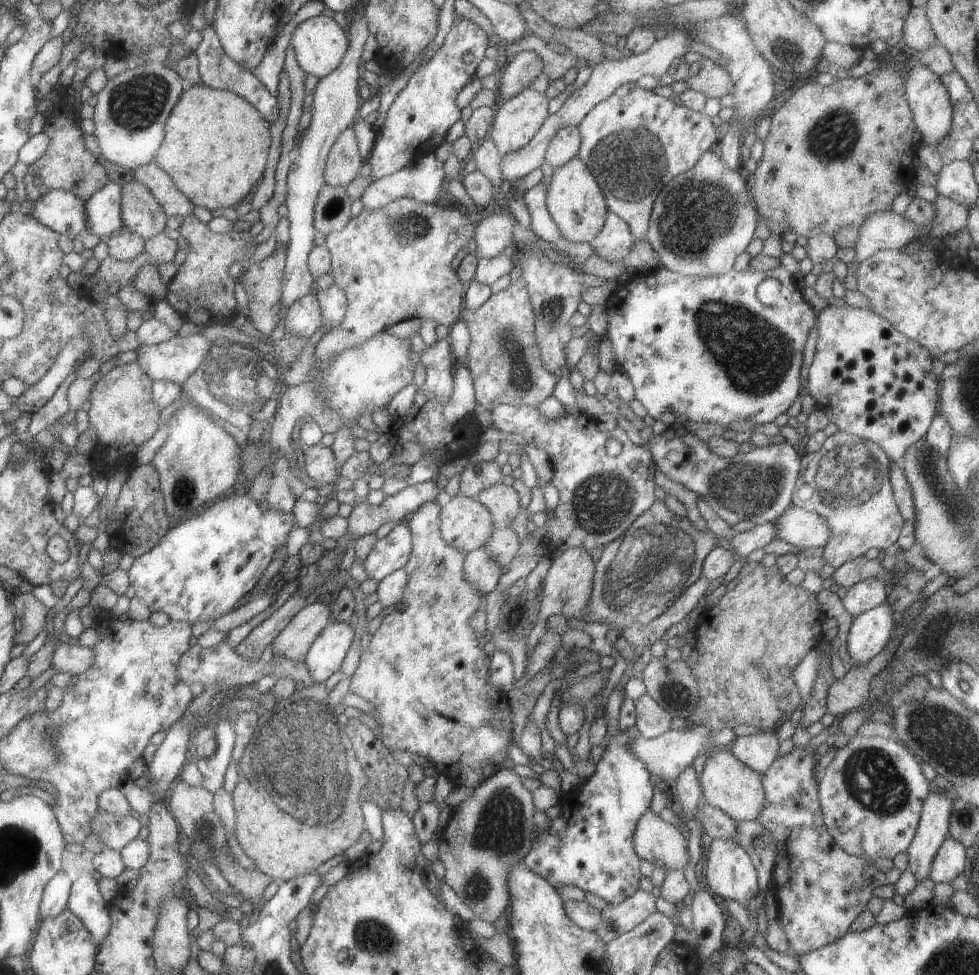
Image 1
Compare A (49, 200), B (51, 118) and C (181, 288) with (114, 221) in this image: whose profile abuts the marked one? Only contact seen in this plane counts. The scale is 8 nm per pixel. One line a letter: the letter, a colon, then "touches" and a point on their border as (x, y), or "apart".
A: touches (84, 215)
B: touches (95, 190)
C: apart

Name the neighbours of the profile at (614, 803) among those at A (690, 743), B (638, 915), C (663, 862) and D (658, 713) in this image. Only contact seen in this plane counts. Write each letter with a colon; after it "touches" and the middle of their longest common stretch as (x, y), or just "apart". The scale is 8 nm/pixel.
A: touches (636, 757)
B: touches (623, 898)
C: touches (633, 832)
D: touches (634, 713)

